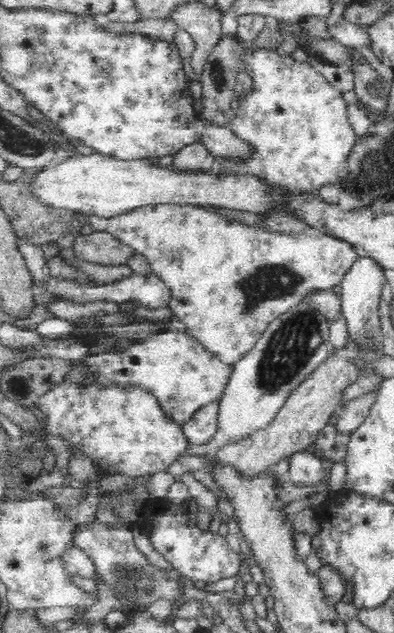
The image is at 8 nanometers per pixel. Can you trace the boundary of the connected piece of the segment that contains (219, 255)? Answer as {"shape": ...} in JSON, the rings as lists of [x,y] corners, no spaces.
{"shape":[[[193,205],[144,206],[108,218],[84,214],[80,216],[79,212],[76,215],[79,221],[86,220],[92,230],[111,232],[132,247],[135,253],[146,256],[153,274],[170,287],[172,296],[169,307],[185,324],[186,332],[228,366],[233,366],[244,353],[252,350],[268,324],[285,310],[304,301],[309,292],[340,285],[344,274],[359,258],[354,245],[337,236],[319,234],[308,228],[298,235],[268,232]]]}

